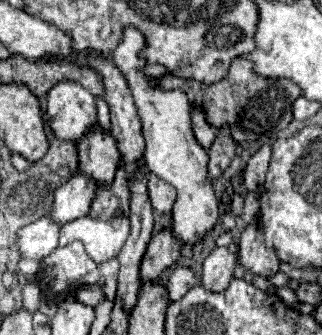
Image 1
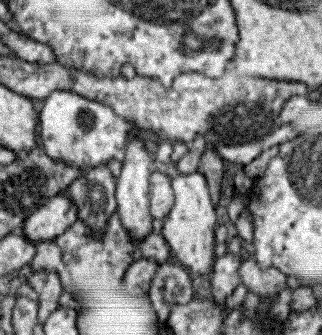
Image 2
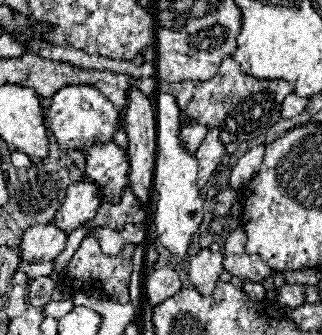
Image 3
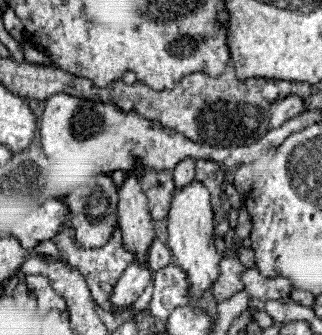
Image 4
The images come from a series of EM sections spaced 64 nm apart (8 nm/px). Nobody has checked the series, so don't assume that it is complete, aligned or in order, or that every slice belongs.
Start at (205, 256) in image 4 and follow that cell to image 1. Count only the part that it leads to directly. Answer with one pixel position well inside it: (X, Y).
(171, 153)

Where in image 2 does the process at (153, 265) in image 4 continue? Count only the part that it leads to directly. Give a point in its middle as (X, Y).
(153, 247)

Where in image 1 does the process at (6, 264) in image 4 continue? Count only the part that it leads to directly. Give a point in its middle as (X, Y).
(36, 242)

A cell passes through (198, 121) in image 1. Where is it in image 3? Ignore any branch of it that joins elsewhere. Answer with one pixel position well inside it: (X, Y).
(193, 134)

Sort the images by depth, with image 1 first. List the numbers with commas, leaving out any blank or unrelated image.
1, 3, 2, 4

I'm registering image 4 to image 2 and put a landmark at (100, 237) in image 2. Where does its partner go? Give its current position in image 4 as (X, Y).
(100, 237)

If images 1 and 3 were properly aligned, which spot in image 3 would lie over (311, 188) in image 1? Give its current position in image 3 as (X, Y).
(299, 188)

